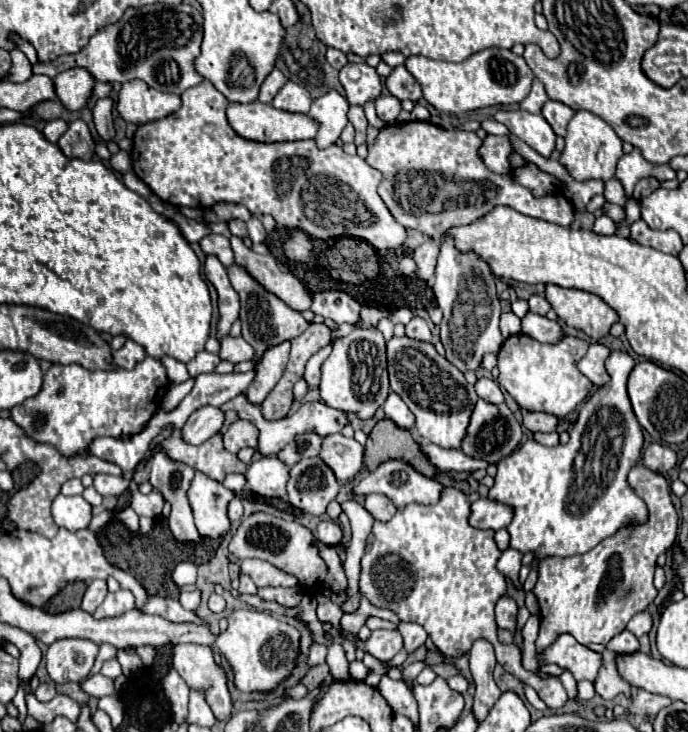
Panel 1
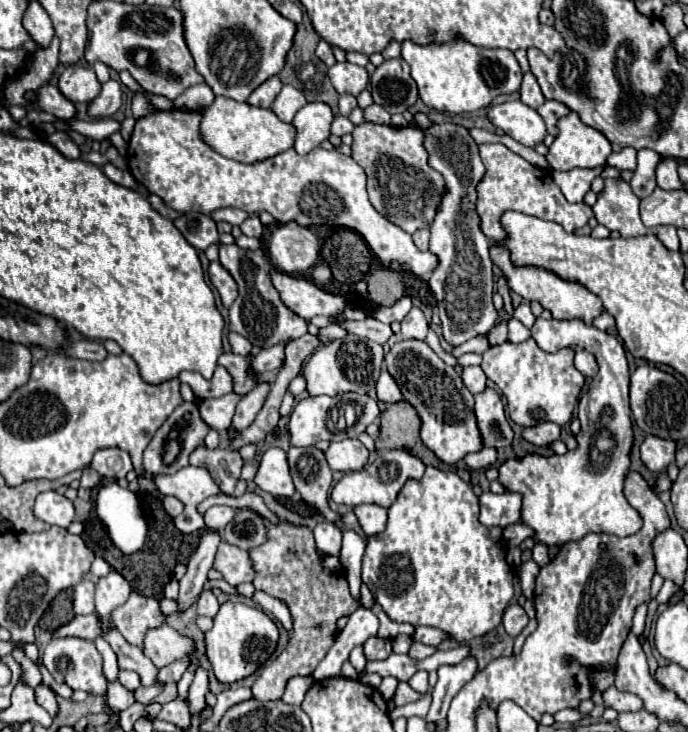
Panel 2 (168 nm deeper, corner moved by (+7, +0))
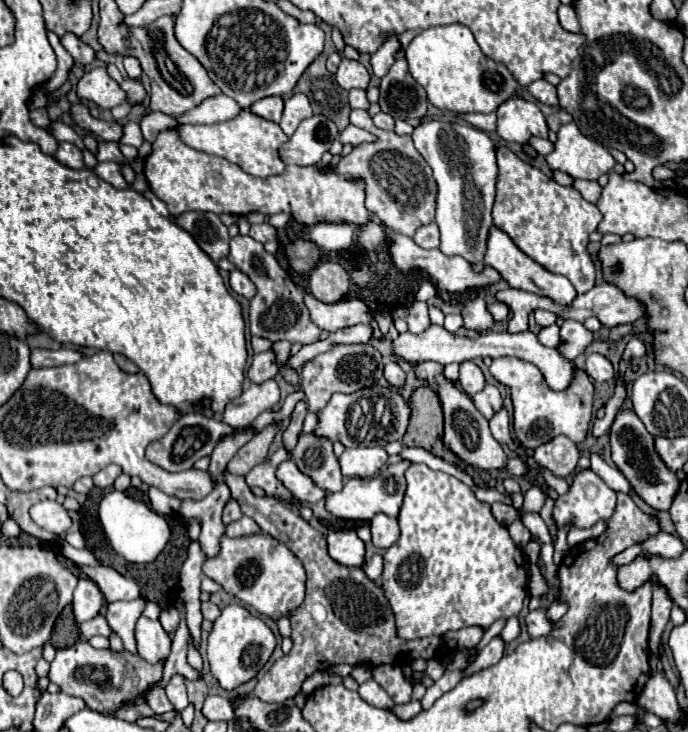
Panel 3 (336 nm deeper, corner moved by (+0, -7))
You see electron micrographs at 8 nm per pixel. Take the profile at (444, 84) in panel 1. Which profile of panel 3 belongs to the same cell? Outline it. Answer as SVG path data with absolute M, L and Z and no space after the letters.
M463 24L433 26L417 34L405 50L411 76L425 88L427 98L441 110L457 114L489 114L507 102L519 88L507 66L487 58L473 38L473 32Z

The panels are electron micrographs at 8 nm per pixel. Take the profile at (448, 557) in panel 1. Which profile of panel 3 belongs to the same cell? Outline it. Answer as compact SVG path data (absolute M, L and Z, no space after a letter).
M413 464L407 472L407 492L399 512L399 540L385 552L385 568L381 574L381 586L389 606L395 614L397 636L405 640L423 636L441 636L465 626L479 626L487 630L501 618L519 616L523 600L527 596L527 564L523 552L513 544L507 528L499 524L489 504L477 502L475 492L459 478L445 472L435 472L425 464Z

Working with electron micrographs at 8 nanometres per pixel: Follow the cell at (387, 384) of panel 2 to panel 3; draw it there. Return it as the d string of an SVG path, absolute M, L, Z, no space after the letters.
M387 362L385 364L385 380L389 382L389 386L403 390L405 386L405 372L395 364L395 362Z

